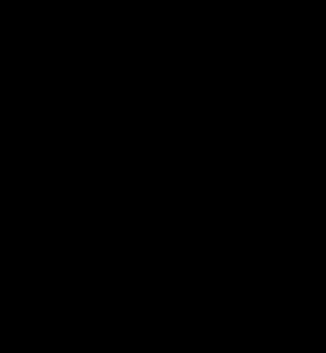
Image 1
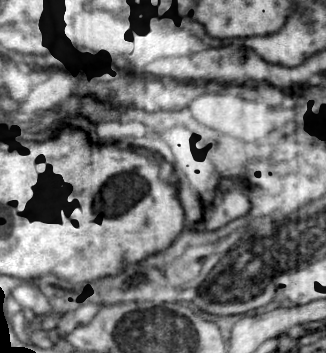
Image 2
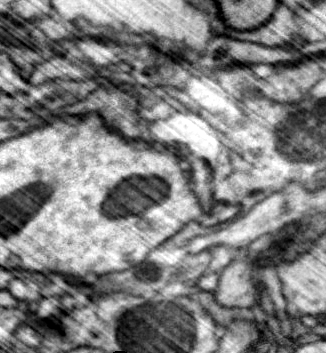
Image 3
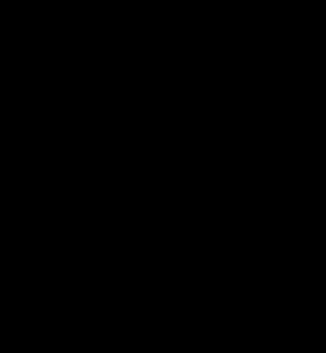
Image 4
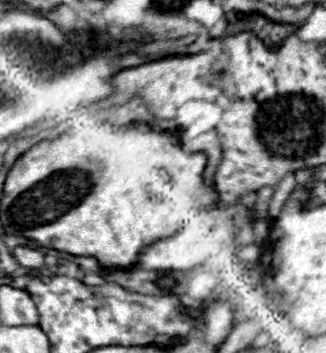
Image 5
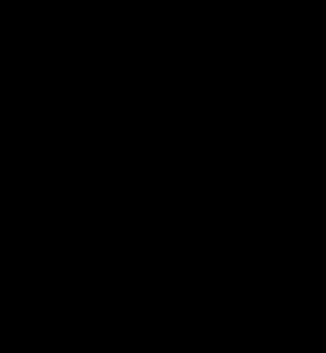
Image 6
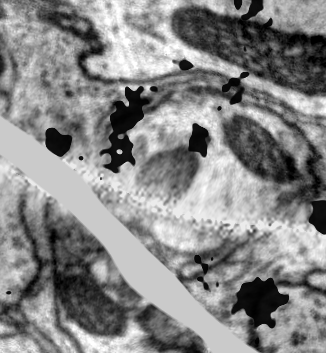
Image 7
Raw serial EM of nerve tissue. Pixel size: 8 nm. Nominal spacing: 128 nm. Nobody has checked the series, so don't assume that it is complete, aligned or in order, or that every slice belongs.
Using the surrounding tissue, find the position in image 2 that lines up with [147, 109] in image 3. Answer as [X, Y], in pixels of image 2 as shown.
[141, 108]

